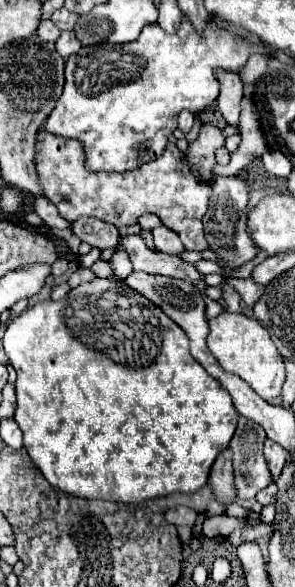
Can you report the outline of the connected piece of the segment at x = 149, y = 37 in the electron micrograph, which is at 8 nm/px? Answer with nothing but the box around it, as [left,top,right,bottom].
[44,18,272,172]

